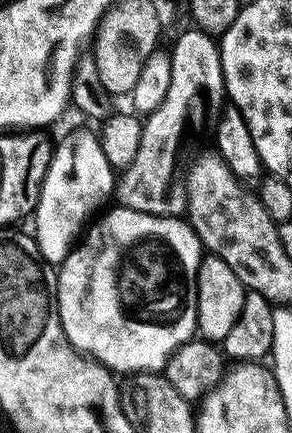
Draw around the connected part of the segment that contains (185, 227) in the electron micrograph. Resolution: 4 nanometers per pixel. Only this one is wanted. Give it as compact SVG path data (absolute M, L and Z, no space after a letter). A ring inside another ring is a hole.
M114 207L91 230L88 228L87 241L80 240L72 248L67 258L57 269L57 303L59 304L59 318L63 324L65 335L69 339L71 346L87 356L95 358L100 365L106 365L108 369L116 374L128 373L134 375L137 373L154 373L156 371L166 370L167 359L172 353L179 350L180 345L186 341L192 340L196 336L197 326L199 324L199 263L205 256L205 250L199 244L199 236L186 220L179 217L158 217L149 215L141 211Z

